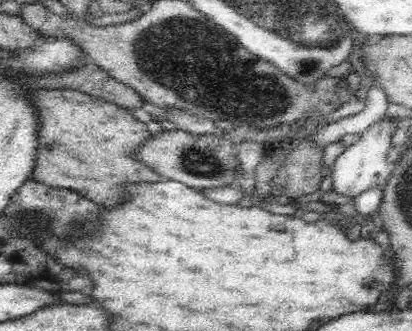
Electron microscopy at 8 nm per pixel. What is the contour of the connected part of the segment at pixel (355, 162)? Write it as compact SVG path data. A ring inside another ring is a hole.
M384 117L380 122L368 127L351 147L345 148L334 159L333 172L331 173L332 189L336 194L347 198L358 197L368 189L383 188L390 179L393 168L387 163L387 152L393 147L392 137L396 130L396 123Z

